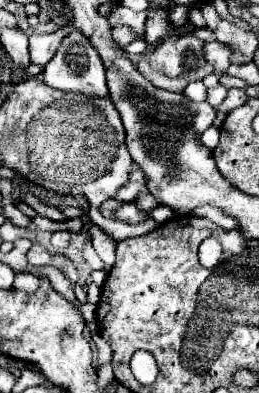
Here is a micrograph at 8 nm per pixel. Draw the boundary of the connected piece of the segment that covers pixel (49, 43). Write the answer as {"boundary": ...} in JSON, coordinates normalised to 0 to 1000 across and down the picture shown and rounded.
{"boundary":[[[232,71],[216,81],[193,81],[193,87],[116,87],[108,102],[116,102],[116,158],[124,163],[185,163],[193,148],[208,142],[208,132],[224,127],[224,112],[239,102],[239,92],[270,81],[270,71]]]}

